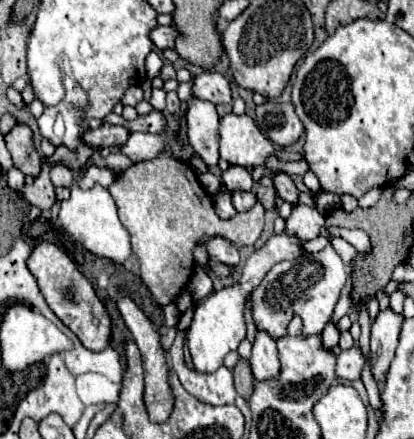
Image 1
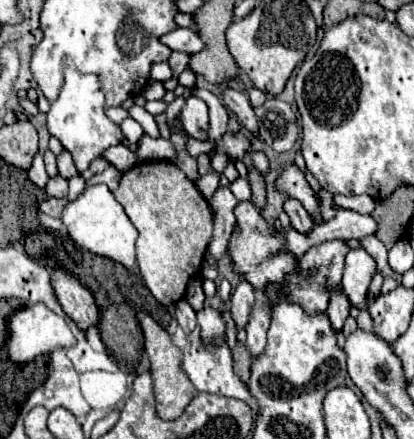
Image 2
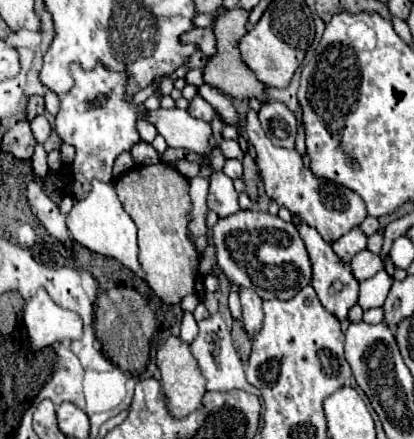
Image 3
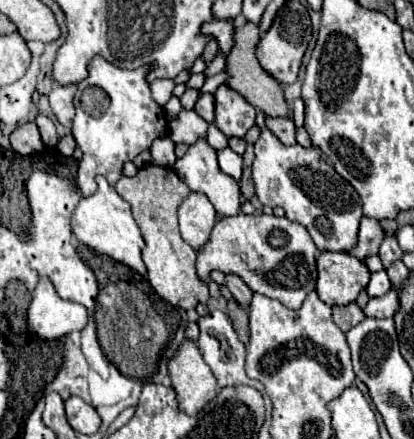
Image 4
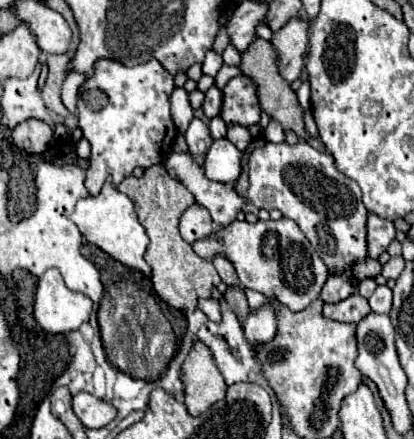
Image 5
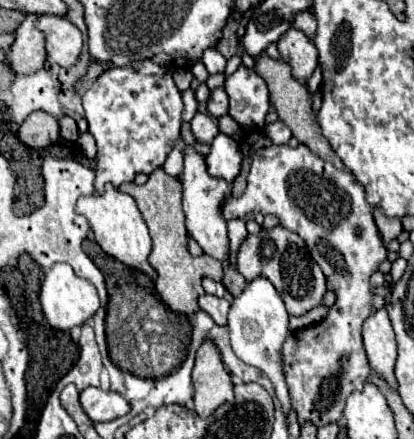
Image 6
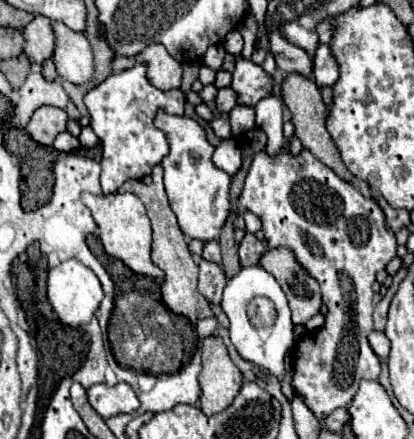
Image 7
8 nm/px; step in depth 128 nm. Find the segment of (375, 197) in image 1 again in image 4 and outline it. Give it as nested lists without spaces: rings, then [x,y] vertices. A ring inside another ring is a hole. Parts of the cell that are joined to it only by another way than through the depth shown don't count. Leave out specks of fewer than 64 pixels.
[[[260,128],[254,152],[256,158],[252,164],[252,178],[262,204],[272,208],[282,206],[286,210],[286,218],[302,224],[320,250],[348,252],[354,248],[362,218],[360,196],[328,162],[320,158],[316,148],[302,148],[298,144],[286,148],[268,128]]]

